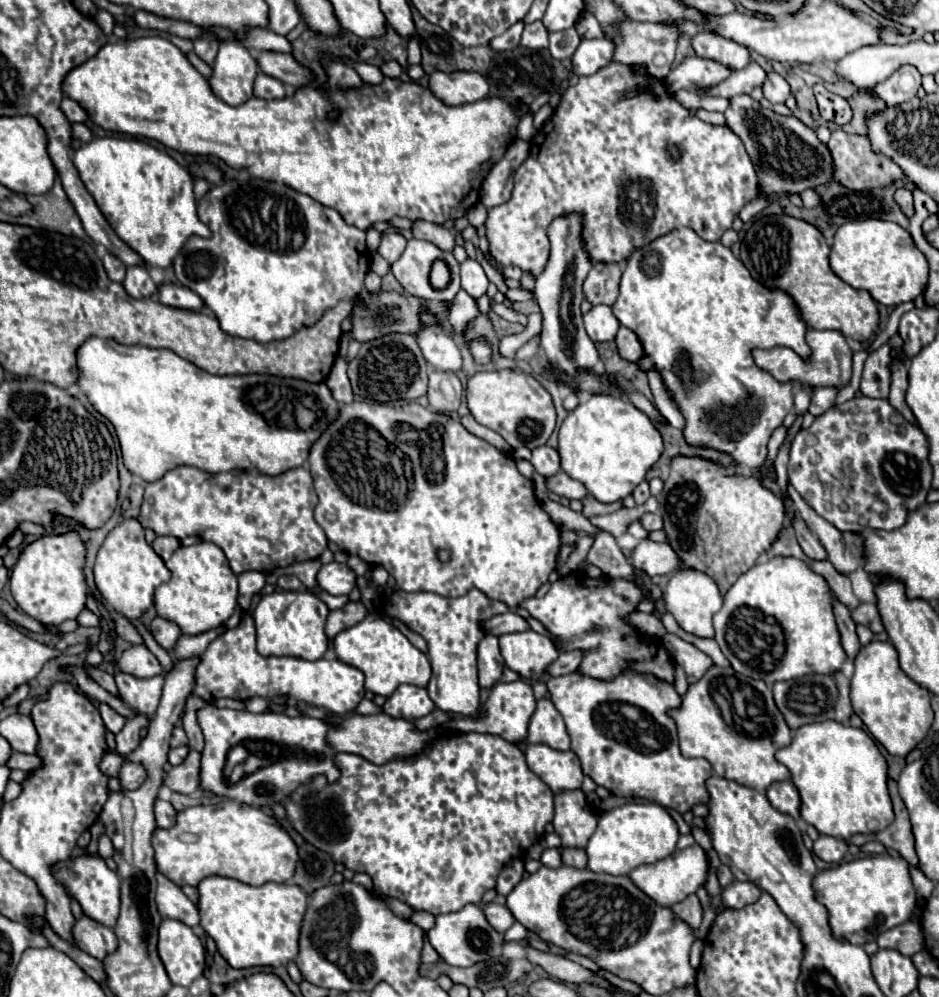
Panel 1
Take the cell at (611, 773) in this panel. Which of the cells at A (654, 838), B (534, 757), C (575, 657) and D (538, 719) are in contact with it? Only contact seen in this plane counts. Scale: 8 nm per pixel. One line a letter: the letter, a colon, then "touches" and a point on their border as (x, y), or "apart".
A: touches (657, 803)
B: touches (579, 761)
C: touches (562, 674)
D: touches (563, 720)

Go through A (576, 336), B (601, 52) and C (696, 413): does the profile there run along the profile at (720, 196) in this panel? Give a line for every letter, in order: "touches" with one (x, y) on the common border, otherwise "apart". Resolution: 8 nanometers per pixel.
A: touches (582, 238)
B: touches (594, 72)
C: touches (669, 232)

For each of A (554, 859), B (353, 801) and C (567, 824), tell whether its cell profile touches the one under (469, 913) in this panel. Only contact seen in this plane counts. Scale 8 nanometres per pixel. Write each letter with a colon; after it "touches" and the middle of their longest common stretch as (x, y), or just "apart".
A: apart
B: touches (459, 909)
C: apart

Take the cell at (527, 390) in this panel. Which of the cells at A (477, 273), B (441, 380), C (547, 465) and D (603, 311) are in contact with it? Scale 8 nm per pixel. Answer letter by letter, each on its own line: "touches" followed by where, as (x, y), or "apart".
A: apart
B: touches (464, 392)
C: touches (538, 446)
D: apart

